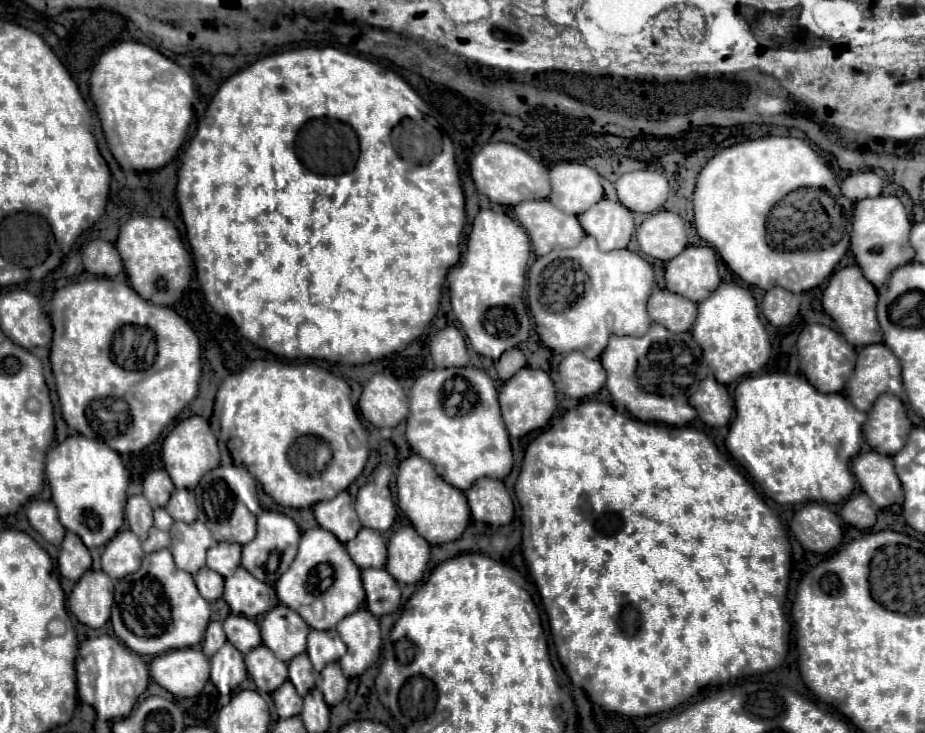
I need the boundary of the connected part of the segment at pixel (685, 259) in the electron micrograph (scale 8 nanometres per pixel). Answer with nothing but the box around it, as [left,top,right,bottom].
[666,245,720,301]

